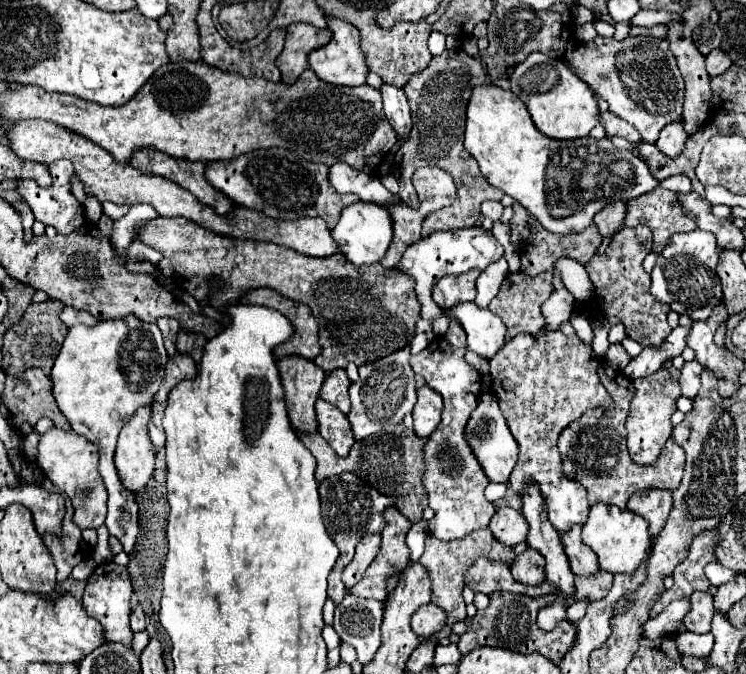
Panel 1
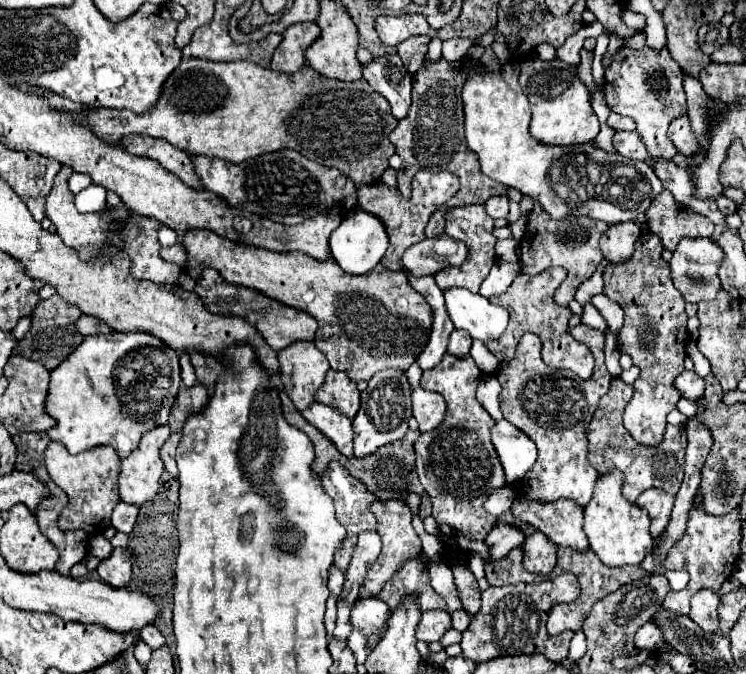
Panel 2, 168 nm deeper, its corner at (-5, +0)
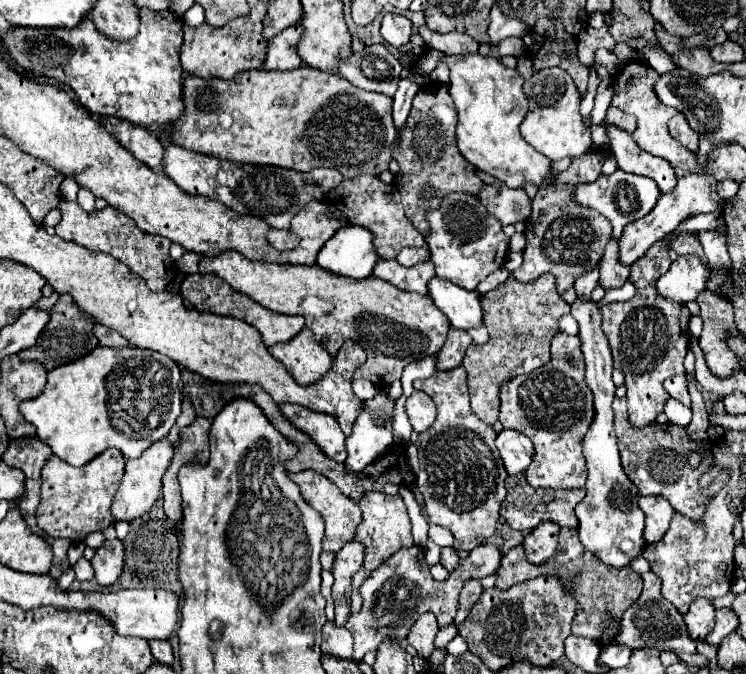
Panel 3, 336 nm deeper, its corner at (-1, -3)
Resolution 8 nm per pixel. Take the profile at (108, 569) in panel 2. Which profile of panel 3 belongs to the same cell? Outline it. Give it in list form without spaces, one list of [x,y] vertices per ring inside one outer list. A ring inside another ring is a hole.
[[[120,540],[104,542],[90,560],[100,586],[112,586],[124,568],[124,548]]]

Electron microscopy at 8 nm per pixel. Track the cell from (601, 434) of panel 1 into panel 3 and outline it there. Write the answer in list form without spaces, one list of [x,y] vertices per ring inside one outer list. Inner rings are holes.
[[[614,398],[612,410],[614,410],[614,424],[616,424],[616,438],[618,438],[622,468],[626,476],[638,488],[638,494],[640,496],[664,496],[672,504],[674,510],[694,520],[700,520],[704,512],[704,502],[698,490],[698,476],[702,476],[702,472],[710,468],[712,454],[708,454],[702,460],[702,466],[692,468],[688,464],[688,454],[696,452],[696,446],[692,444],[692,440],[688,440],[686,430],[682,426],[654,422],[652,426],[646,426],[646,430],[630,428],[626,420],[626,400],[624,398]]]

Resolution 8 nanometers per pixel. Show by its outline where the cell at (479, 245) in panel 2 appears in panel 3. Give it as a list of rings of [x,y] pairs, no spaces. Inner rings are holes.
[[[444,196],[440,208],[430,210],[426,218],[432,226],[430,234],[426,236],[426,244],[432,252],[436,276],[440,280],[450,280],[460,288],[476,290],[478,282],[494,272],[494,268],[500,268],[506,260],[508,238],[502,234],[502,224],[498,224],[498,220],[494,220],[494,216],[482,208],[478,196]]]

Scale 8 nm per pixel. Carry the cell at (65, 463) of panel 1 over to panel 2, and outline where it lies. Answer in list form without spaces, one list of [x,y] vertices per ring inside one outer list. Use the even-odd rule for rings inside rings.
[[[50,443],[44,451],[44,463],[50,473],[50,479],[64,489],[68,495],[66,511],[58,515],[58,527],[62,531],[84,529],[90,535],[102,533],[110,527],[110,515],[114,505],[118,505],[118,465],[120,457],[114,447],[94,447],[78,455],[70,455],[62,443]]]

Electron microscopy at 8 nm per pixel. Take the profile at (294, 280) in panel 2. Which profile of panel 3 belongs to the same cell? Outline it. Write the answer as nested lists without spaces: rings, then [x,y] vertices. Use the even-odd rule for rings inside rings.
[[[238,252],[202,256],[198,268],[202,274],[220,276],[234,290],[250,296],[254,302],[274,312],[304,316],[306,328],[312,330],[316,342],[328,350],[330,356],[336,356],[342,342],[354,340],[368,354],[366,362],[354,372],[354,380],[364,378],[374,382],[378,388],[398,380],[406,364],[438,354],[450,328],[446,324],[446,316],[434,308],[430,296],[398,290],[390,282],[376,276],[354,280],[328,272],[318,264],[268,264],[250,260]]]

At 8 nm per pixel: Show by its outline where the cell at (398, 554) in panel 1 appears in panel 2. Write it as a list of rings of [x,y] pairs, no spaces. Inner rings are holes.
[[[390,499],[390,501],[372,501],[370,503],[370,511],[374,513],[376,521],[378,521],[378,527],[376,527],[376,533],[380,535],[382,539],[382,551],[376,559],[376,563],[370,567],[366,579],[364,579],[364,587],[370,591],[370,593],[378,593],[382,589],[382,585],[402,567],[404,561],[420,555],[422,547],[420,547],[420,537],[416,535],[414,527],[412,527],[412,513],[408,509],[408,505],[400,499]]]

